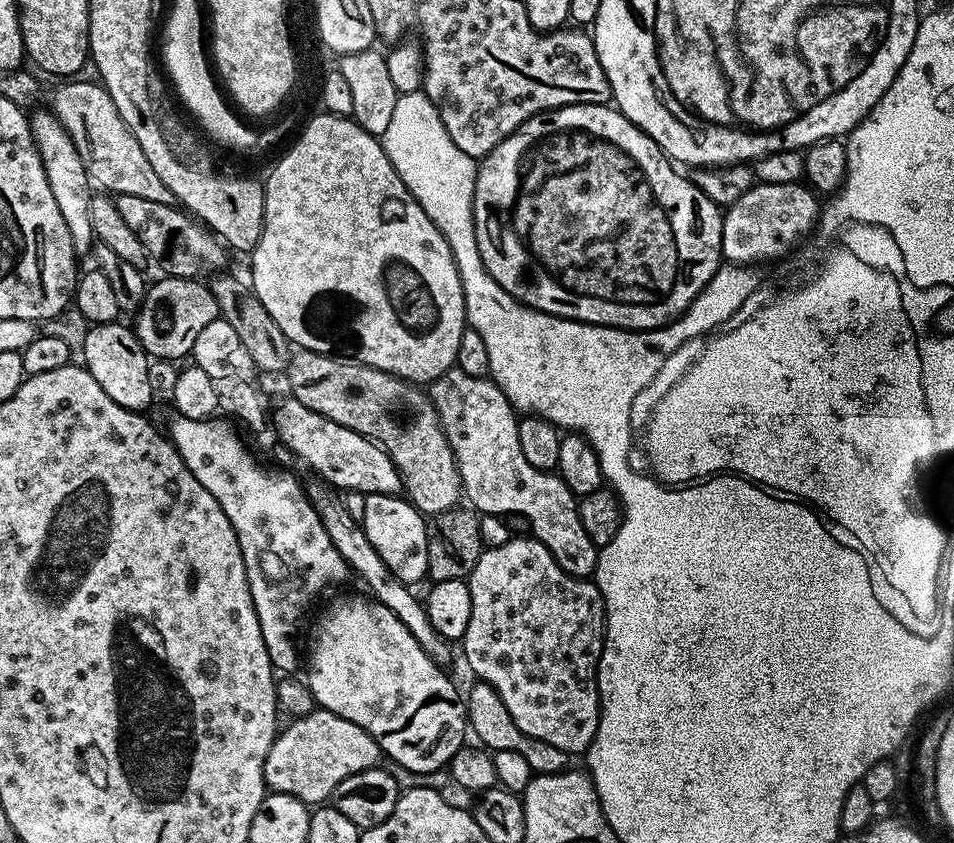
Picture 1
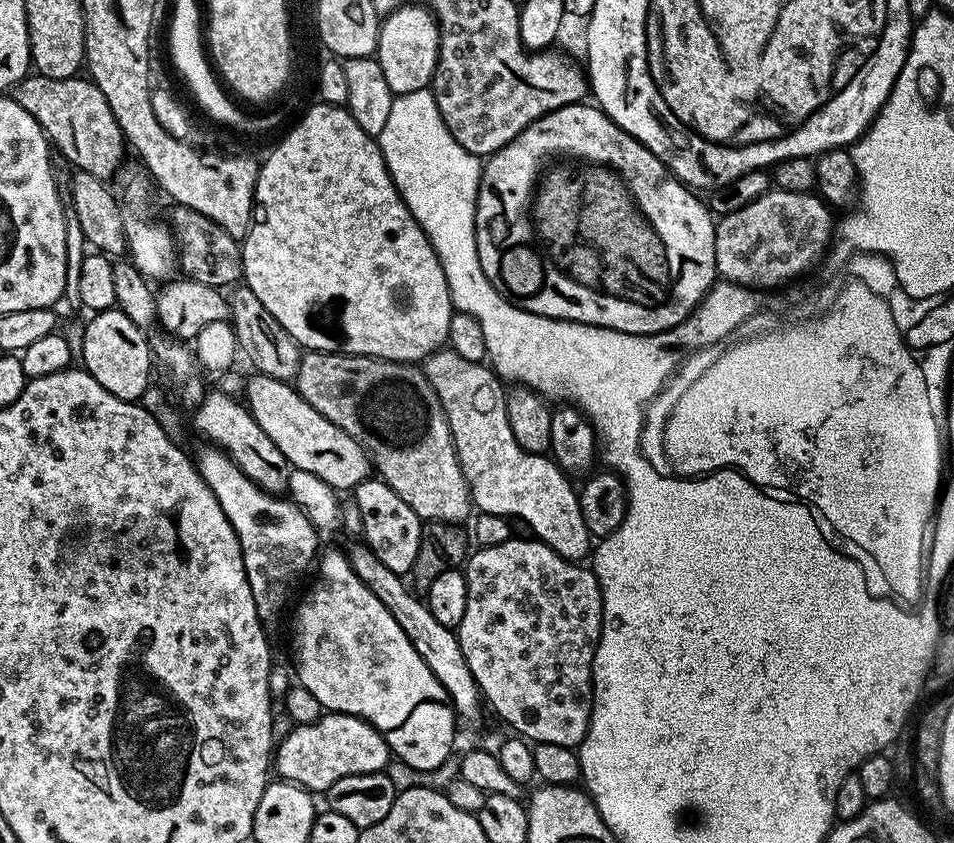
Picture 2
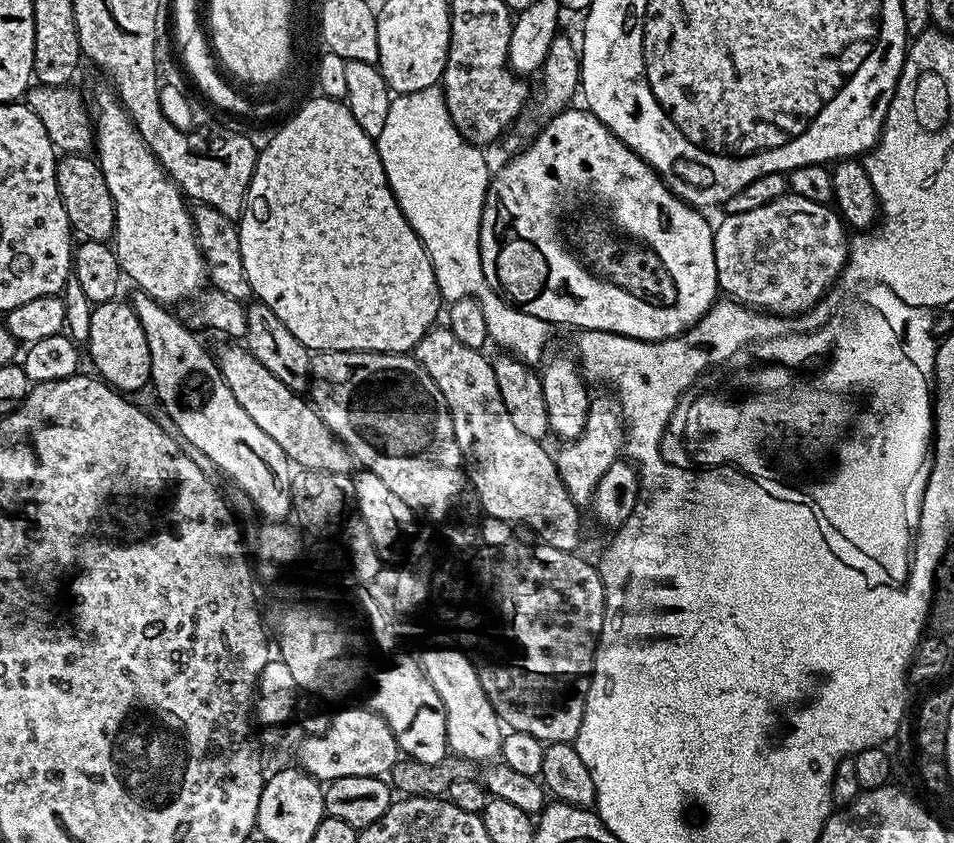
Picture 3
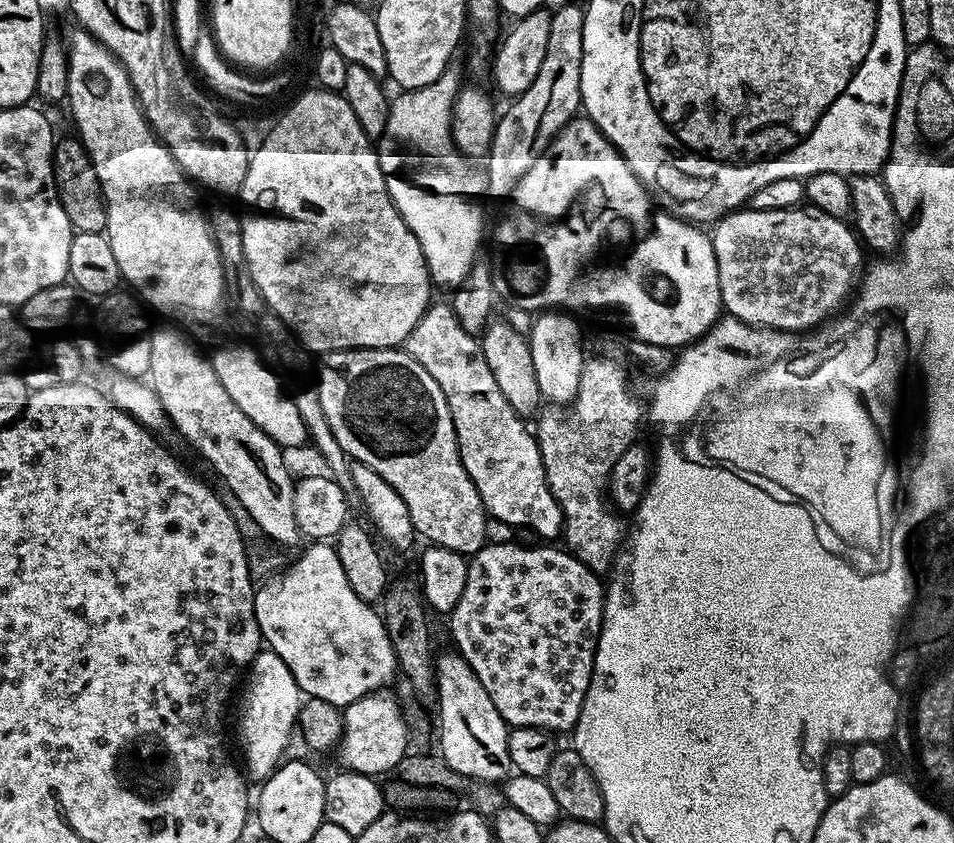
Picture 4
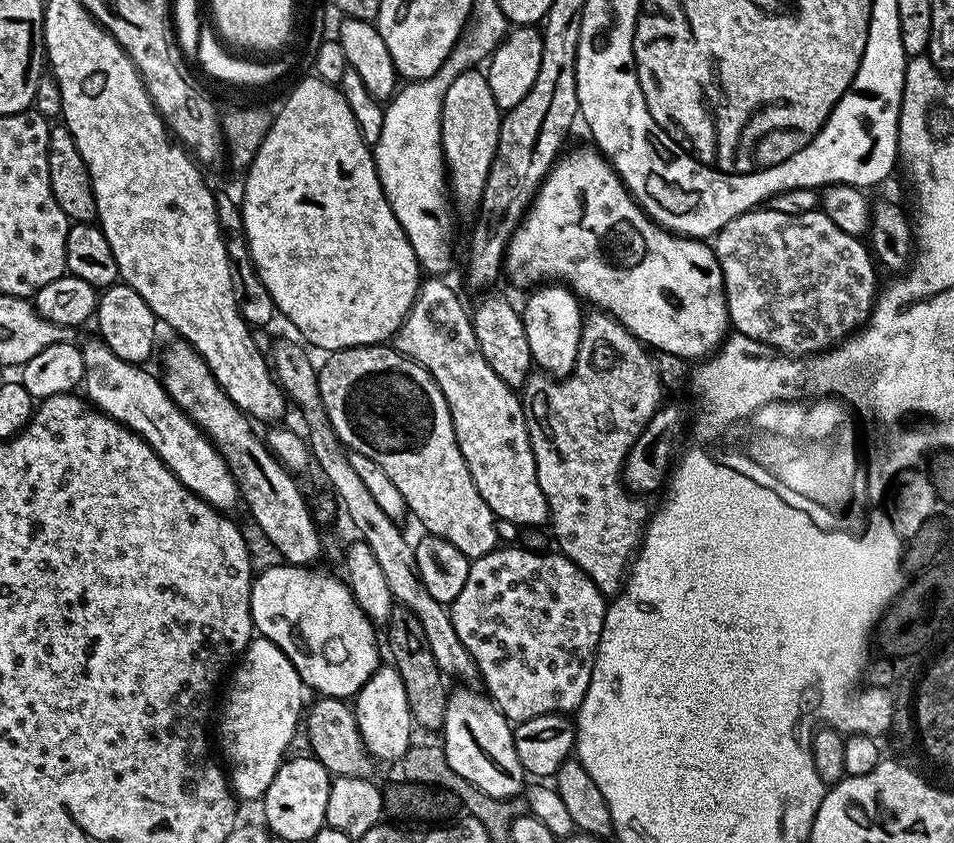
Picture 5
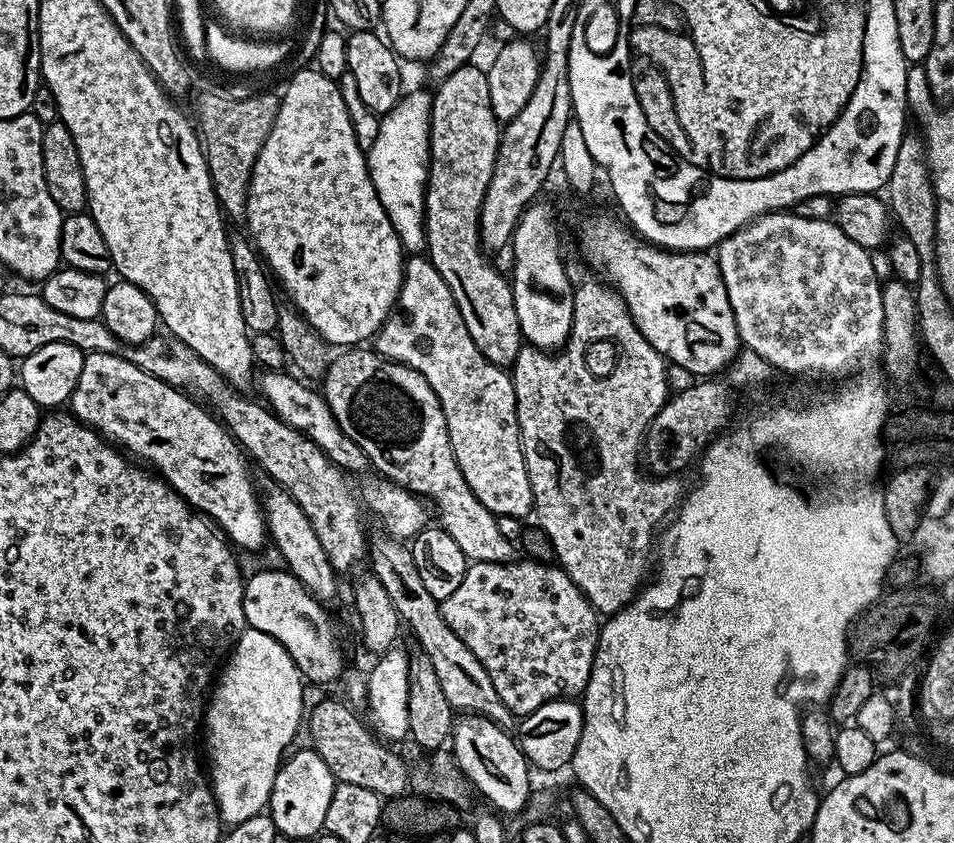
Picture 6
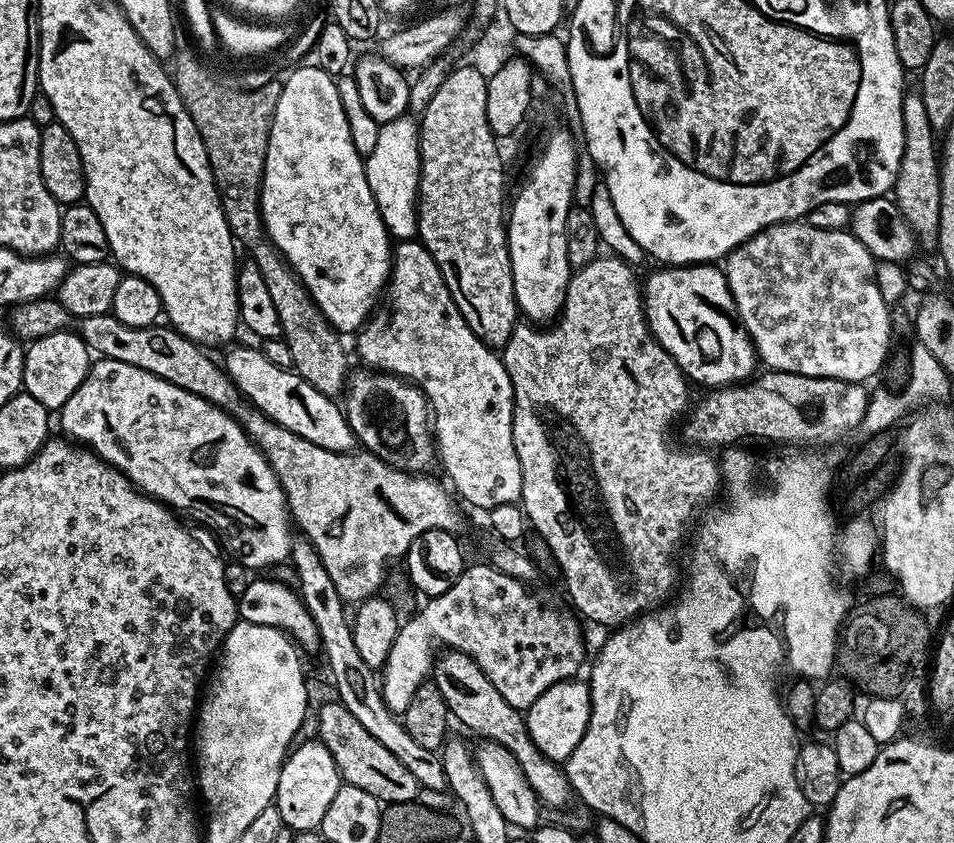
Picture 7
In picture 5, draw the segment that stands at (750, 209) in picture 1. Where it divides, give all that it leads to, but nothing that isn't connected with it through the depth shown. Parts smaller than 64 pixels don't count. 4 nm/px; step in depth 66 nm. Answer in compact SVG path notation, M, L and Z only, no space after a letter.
M764 206L759 210L743 212L738 218L731 220L722 231L716 233L714 251L724 275L724 297L728 299L728 318L731 327L739 335L754 338L758 342L768 344L776 351L793 358L819 354L851 336L867 321L868 313L871 312L872 305L878 295L878 283L876 284L878 268L874 263L871 251L866 247L865 241L846 234L846 230L838 230L838 226L834 226L834 222L830 222L830 218L826 218L826 214L822 210L807 212L806 214L782 214L776 212L771 206Z

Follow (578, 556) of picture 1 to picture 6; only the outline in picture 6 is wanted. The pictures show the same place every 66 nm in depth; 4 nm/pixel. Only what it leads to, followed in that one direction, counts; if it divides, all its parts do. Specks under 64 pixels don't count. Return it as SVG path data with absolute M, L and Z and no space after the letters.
M412 254L407 257L398 310L393 311L376 333L374 348L385 360L394 364L408 364L418 370L426 382L430 382L430 390L434 390L440 400L442 414L446 414L446 430L450 434L454 458L462 470L462 478L466 478L478 502L482 502L482 506L486 506L486 510L496 517L524 518L527 512L529 515L533 511L530 474L526 470L520 441L512 377L505 369L486 360L478 346L474 346L474 338L470 338L470 330L466 330L466 322L462 322L462 310L458 310L458 302L454 302L454 294L450 294L450 286L446 286L446 278L438 274L427 255Z

